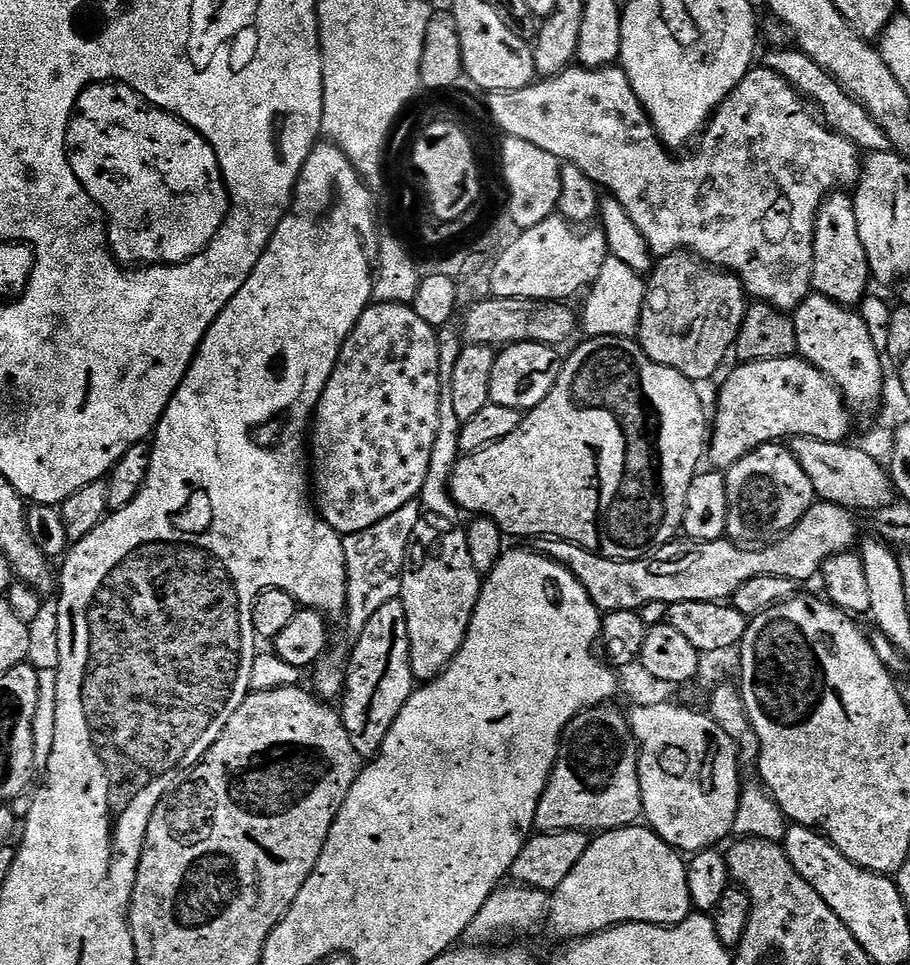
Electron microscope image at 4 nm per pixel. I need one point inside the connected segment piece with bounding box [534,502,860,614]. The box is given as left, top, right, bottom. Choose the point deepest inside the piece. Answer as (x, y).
(686, 570)

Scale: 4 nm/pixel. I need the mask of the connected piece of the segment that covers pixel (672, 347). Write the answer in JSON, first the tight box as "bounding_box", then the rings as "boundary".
{"bounding_box":[638,252,748,380],"boundary":[[[671,252],[669,256],[661,256],[655,261],[647,277],[638,343],[651,360],[662,366],[670,366],[670,370],[678,370],[678,374],[682,374],[687,380],[708,380],[723,366],[724,359],[733,351],[748,305],[742,282],[731,272],[717,270],[687,252]]]}

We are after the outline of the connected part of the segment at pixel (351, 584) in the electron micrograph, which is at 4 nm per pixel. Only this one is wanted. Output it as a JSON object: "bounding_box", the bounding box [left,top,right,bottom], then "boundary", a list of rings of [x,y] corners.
{"bounding_box":[343,499,421,649],"boundary":[[[419,499],[411,500],[374,526],[349,531],[343,538],[343,553],[347,566],[347,602],[344,626],[345,647],[352,649],[366,630],[366,623],[386,602],[397,599],[401,590],[400,575],[403,572],[409,538],[421,515]]]}

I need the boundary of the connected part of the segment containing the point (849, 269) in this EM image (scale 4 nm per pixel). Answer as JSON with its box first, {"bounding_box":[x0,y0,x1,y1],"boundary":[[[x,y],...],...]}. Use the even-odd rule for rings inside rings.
{"bounding_box":[811,190,870,306],"boundary":[[[837,190],[820,203],[814,226],[811,291],[845,306],[859,305],[869,295],[870,273],[862,238],[858,238],[858,218],[854,218],[852,196]]]}

